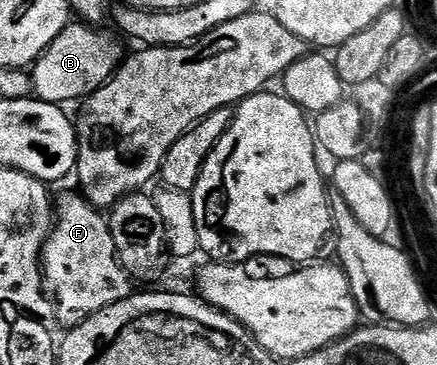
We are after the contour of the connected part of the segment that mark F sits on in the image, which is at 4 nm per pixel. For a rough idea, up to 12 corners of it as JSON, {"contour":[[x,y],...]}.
{"contour":[[57,195],[42,273],[89,316],[132,293],[107,215]]}

